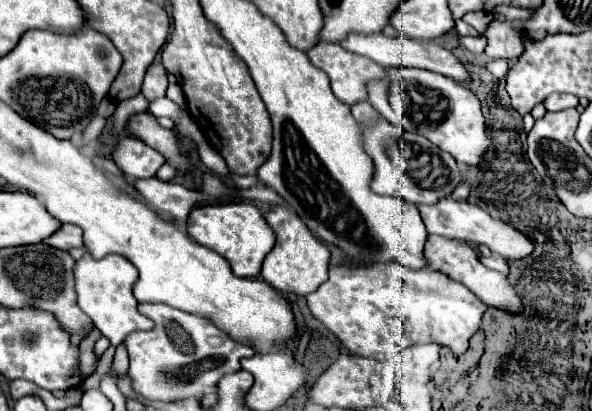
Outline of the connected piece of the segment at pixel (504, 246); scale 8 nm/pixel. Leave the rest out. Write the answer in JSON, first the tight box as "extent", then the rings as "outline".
{"extent":[417,197,533,259],"outline":[[[443,197],[443,201],[437,201],[435,205],[417,205],[417,209],[419,209],[421,219],[423,219],[429,233],[487,245],[491,251],[499,253],[505,259],[521,259],[533,251],[531,237],[527,237],[525,233],[513,229],[511,225],[507,225],[503,221],[493,219],[491,215],[487,215],[483,209],[479,209],[475,203],[471,203],[467,199],[457,201],[453,197]]]}

